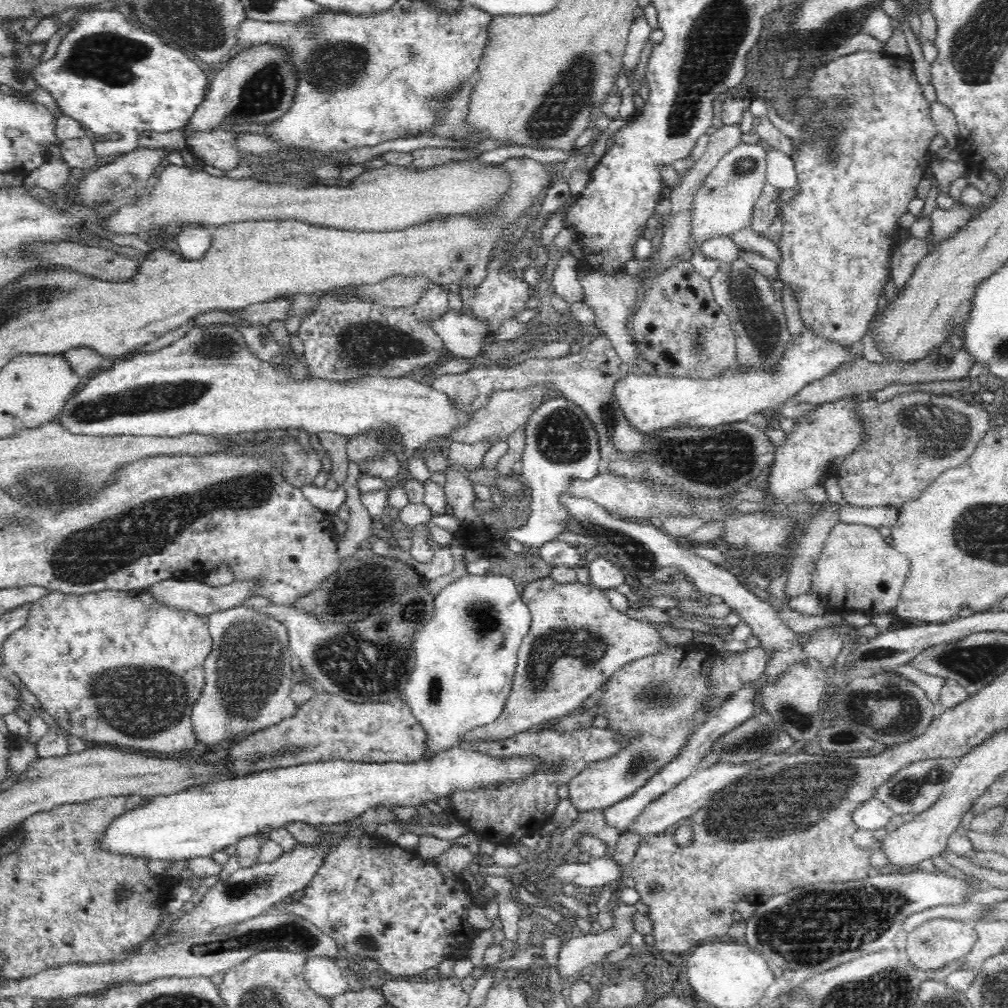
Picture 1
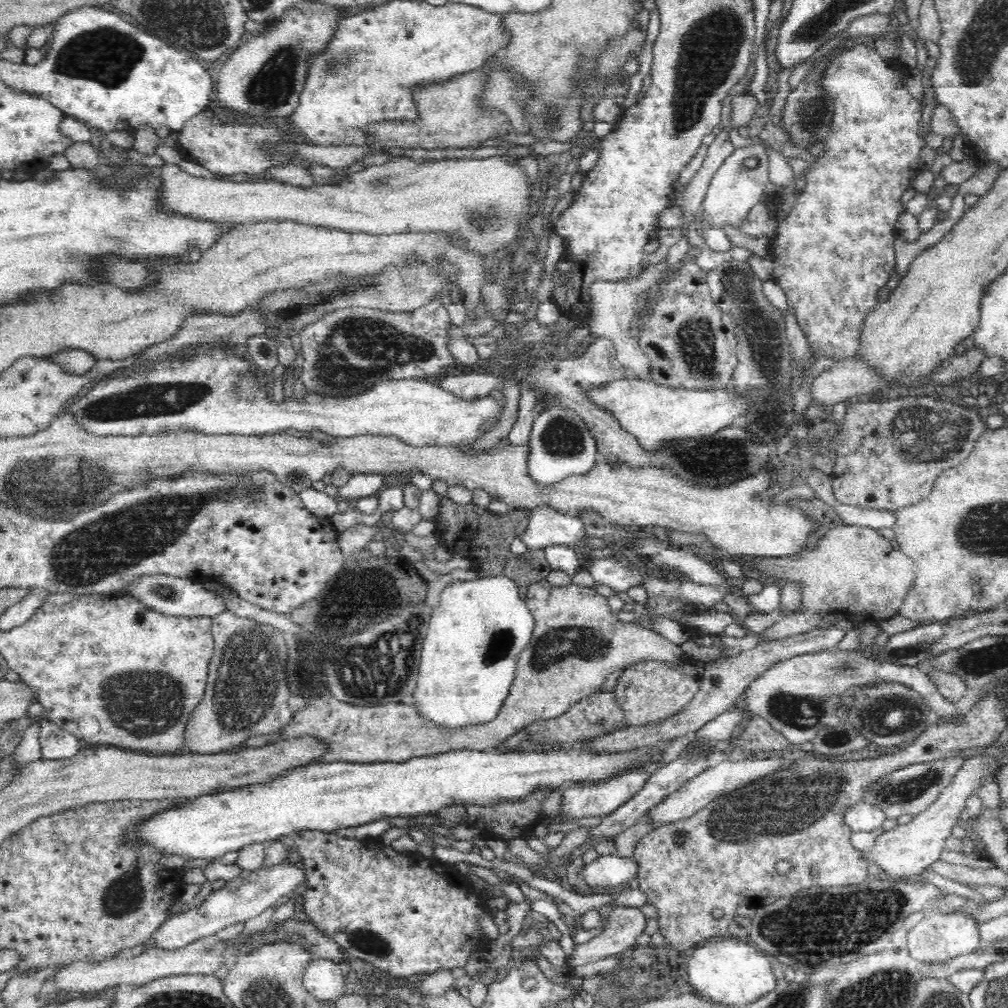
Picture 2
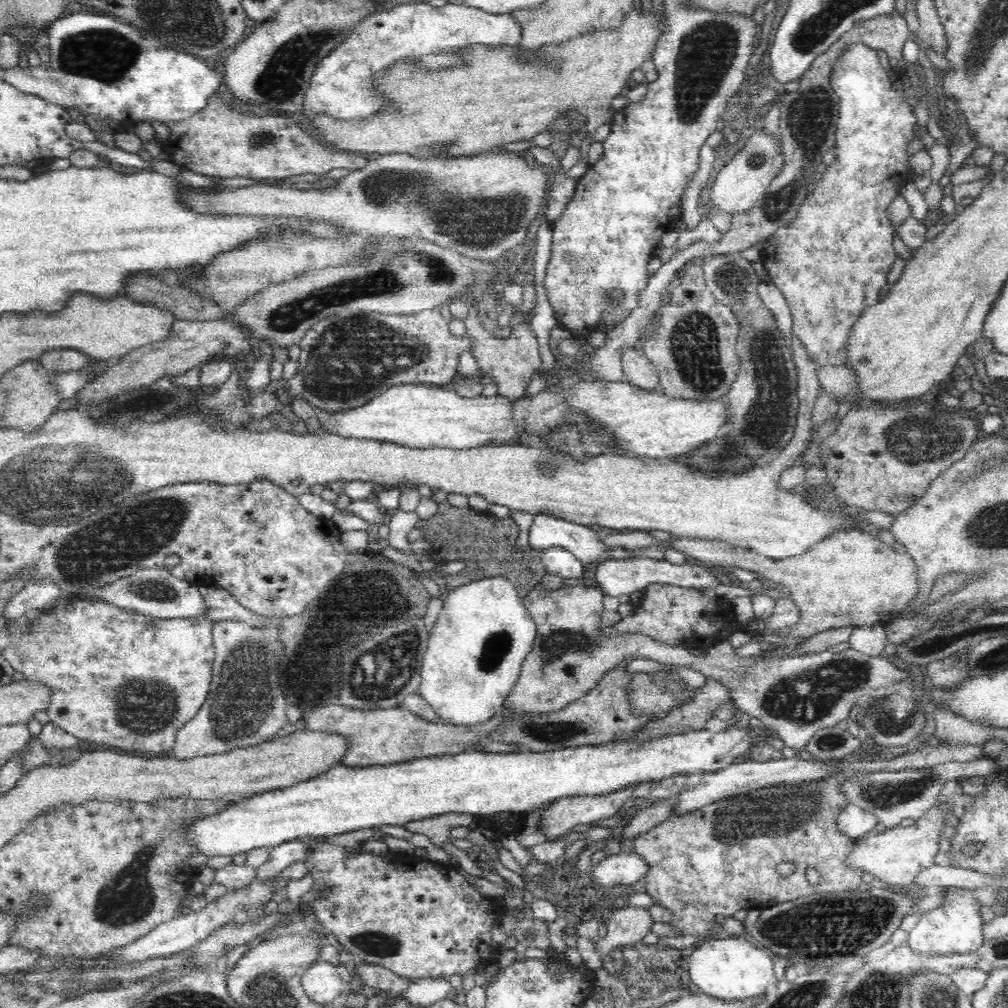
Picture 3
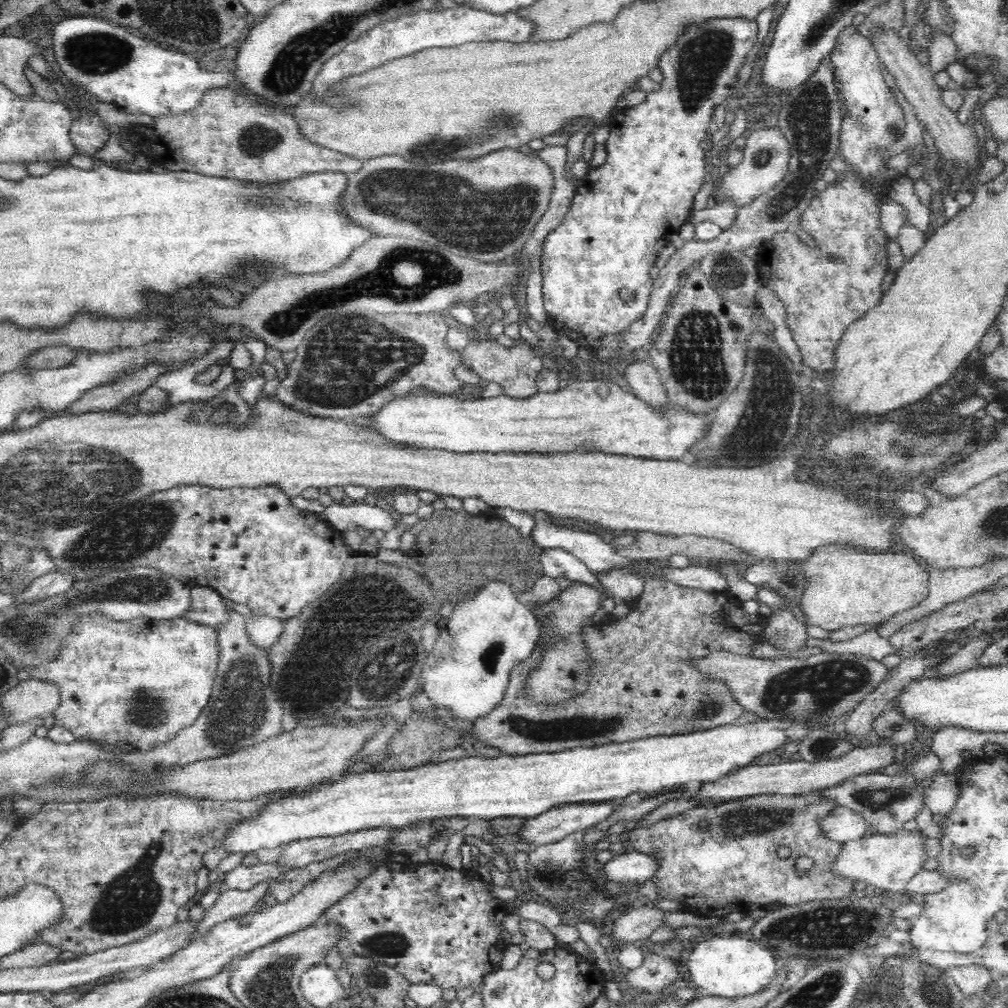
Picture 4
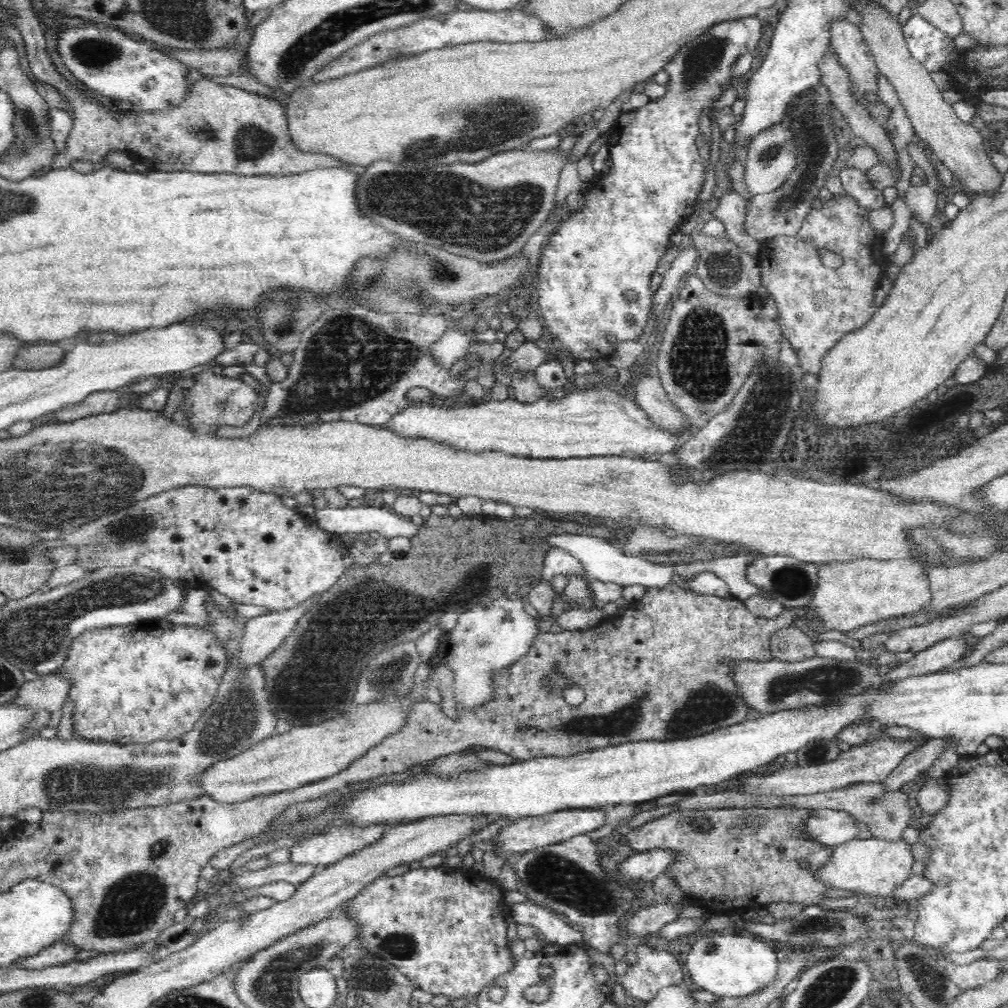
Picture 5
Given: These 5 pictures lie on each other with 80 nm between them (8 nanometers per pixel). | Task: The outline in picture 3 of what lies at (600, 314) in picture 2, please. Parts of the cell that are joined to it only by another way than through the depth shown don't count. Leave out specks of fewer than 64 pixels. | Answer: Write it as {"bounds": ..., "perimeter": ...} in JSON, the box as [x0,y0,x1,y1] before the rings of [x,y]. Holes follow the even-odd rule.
{"bounds":[621,347,662,392],"perimeter":[[[639,347],[624,350],[621,356],[622,378],[632,385],[636,385],[646,391],[662,392],[659,388],[659,376],[654,363],[645,356]]]}

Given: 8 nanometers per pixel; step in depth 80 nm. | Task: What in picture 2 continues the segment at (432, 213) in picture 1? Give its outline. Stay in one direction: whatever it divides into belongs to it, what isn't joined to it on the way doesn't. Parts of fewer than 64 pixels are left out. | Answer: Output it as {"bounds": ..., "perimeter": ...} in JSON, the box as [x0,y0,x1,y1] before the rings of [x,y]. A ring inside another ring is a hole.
{"bounds":[158,156,532,254],"perimeter":[[[398,156],[388,164],[372,165],[352,173],[346,180],[334,186],[331,182],[319,182],[313,187],[294,186],[290,183],[269,181],[226,181],[222,179],[192,176],[178,165],[164,163],[158,170],[163,178],[161,206],[165,210],[177,211],[190,218],[205,219],[208,222],[264,222],[296,221],[310,226],[325,226],[344,232],[368,234],[396,233],[438,233],[450,237],[452,245],[470,249],[472,253],[488,254],[498,250],[516,238],[520,220],[526,218],[528,208],[532,209],[530,186],[526,173],[514,161],[504,162],[500,156],[482,159],[442,159],[416,163],[408,156]]]}

